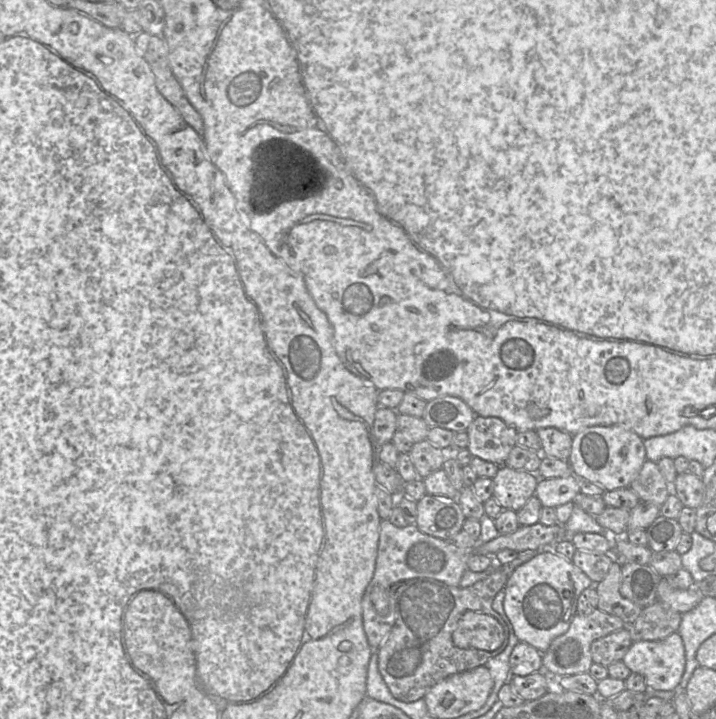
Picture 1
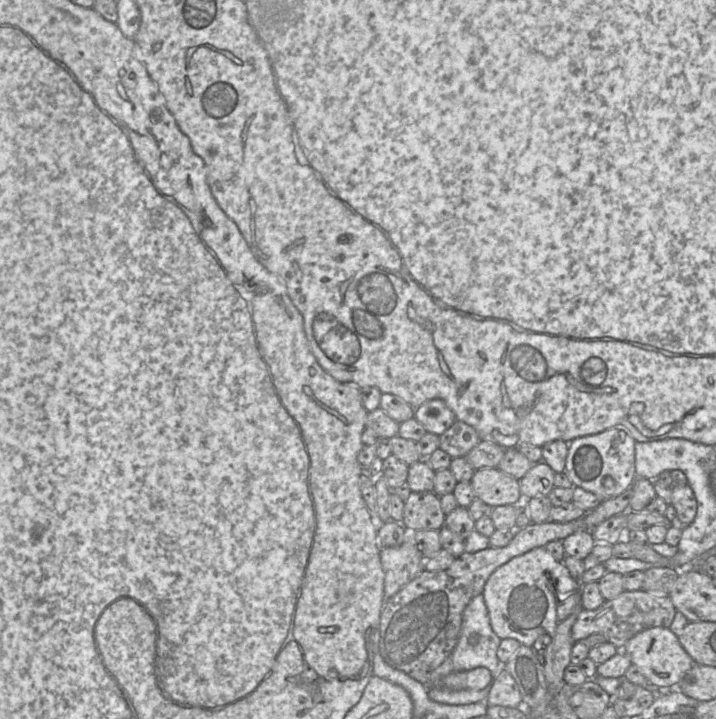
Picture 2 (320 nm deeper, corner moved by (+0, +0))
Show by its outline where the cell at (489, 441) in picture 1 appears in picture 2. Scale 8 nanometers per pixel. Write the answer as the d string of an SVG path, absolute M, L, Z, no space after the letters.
M458 421L439 436L439 448L451 458L464 457L480 442L476 430L465 422Z

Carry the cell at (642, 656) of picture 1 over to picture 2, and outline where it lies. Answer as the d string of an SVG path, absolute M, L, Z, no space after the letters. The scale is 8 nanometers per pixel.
M652 627L632 637L622 651L630 658L646 677L649 684L659 688L676 688L678 683L694 665L693 659L684 650L678 637L670 628Z

